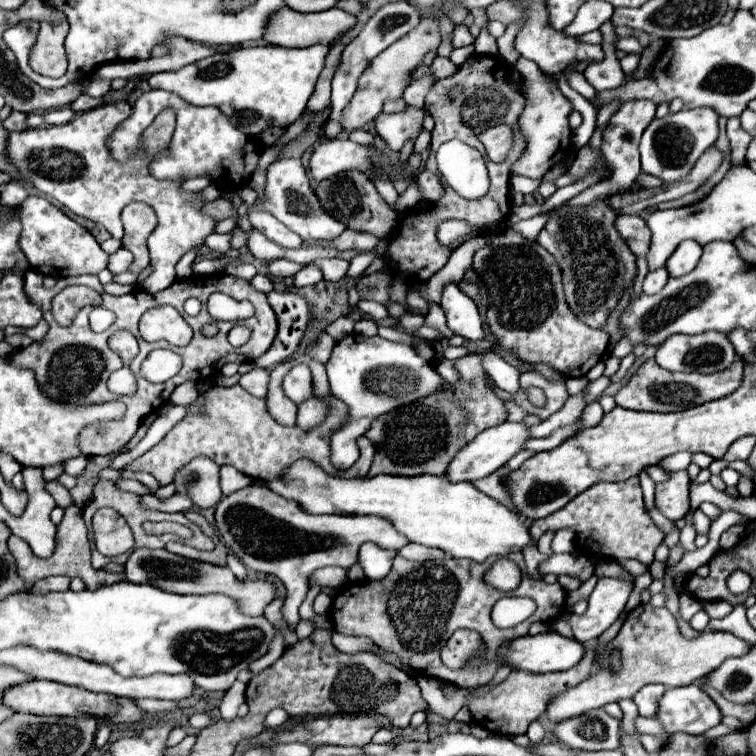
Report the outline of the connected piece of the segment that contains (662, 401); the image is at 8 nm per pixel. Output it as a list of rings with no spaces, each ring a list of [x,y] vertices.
[[[653,358],[639,366],[639,370],[631,376],[629,384],[625,384],[617,394],[615,402],[621,408],[629,410],[649,410],[649,412],[679,412],[687,406],[705,404],[711,400],[719,400],[735,392],[743,378],[743,360],[735,360],[735,364],[723,372],[715,374],[683,374],[683,372],[669,372],[661,368]]]

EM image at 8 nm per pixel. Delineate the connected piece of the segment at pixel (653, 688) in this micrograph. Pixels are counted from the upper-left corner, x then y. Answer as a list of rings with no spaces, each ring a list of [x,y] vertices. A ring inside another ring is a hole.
[[[647,684],[643,686],[635,696],[635,704],[639,708],[641,716],[655,716],[657,706],[659,706],[659,698],[665,694],[665,686],[663,684]]]

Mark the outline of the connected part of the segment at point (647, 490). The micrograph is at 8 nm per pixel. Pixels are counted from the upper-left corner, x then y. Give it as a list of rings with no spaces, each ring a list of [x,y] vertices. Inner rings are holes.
[[[643,468],[641,474],[639,474],[639,480],[641,480],[641,488],[643,488],[643,494],[645,494],[645,506],[651,508],[653,506],[653,494],[655,494],[655,482],[649,478],[647,470]]]

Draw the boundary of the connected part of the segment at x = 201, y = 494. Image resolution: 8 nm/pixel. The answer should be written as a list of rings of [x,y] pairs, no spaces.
[[[205,456],[195,458],[181,468],[175,476],[175,484],[177,492],[191,492],[191,498],[199,508],[211,508],[221,500],[219,466]]]

